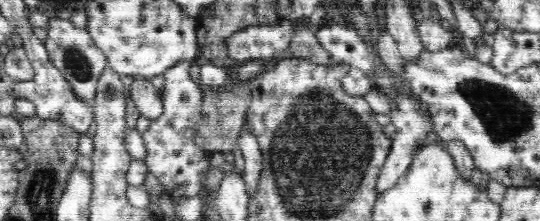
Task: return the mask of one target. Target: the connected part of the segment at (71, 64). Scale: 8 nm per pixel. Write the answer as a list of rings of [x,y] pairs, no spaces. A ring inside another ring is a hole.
[[[48,19],[45,27],[47,28],[47,38],[44,44],[46,44],[50,61],[72,85],[74,95],[82,101],[92,104],[100,76],[107,69],[104,51],[96,46],[88,29],[74,27],[69,19]]]

